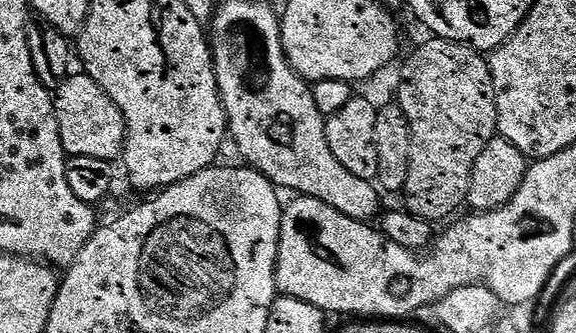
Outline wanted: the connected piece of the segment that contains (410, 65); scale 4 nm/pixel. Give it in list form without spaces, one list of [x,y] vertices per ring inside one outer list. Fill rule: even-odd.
[[[438,37],[428,38],[428,43],[423,43],[411,55],[411,60],[403,67],[403,84],[399,87],[399,96],[397,102],[399,108],[405,113],[409,121],[411,130],[411,156],[409,157],[409,177],[405,188],[407,195],[406,210],[411,211],[414,215],[420,215],[422,219],[436,221],[435,219],[450,220],[456,214],[455,210],[461,208],[467,202],[469,193],[469,181],[473,177],[473,165],[477,157],[481,157],[481,149],[489,145],[489,141],[496,138],[499,122],[497,121],[497,105],[495,104],[495,90],[493,89],[493,77],[491,76],[491,64],[480,52],[466,43],[454,43],[451,39],[440,39]]]

